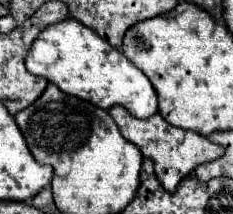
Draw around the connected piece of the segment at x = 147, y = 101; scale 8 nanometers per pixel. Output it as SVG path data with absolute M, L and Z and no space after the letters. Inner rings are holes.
M74 18L56 22L40 32L26 56L26 68L36 76L44 76L62 92L88 100L104 110L120 104L136 118L148 118L158 112L156 92L144 72L132 66L120 50L112 48L104 38Z

